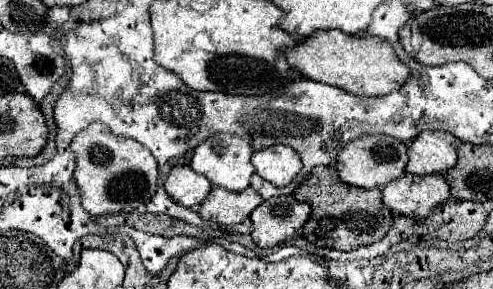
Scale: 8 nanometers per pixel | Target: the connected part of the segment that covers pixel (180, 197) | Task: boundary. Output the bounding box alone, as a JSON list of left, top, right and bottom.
[165,165,213,207]

